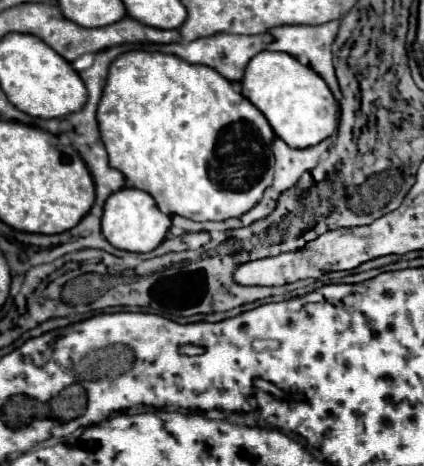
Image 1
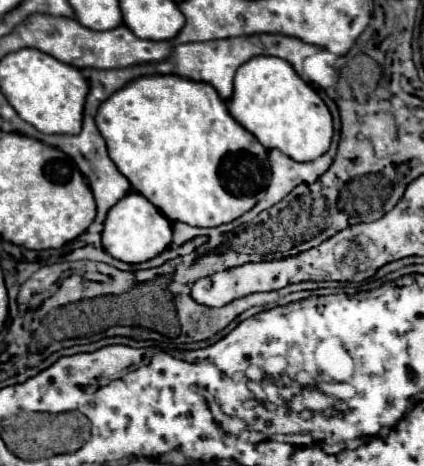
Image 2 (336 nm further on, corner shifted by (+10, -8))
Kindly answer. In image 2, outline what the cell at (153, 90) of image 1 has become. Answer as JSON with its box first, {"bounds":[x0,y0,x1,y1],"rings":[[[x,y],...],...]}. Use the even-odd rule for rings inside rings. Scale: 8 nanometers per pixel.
{"bounds":[96,74,270,228],"rings":[[[174,74],[136,78],[100,106],[96,124],[118,170],[170,222],[206,228],[220,226],[240,218],[264,198],[270,180],[268,150],[230,116],[226,104],[210,84],[186,80]]]}

